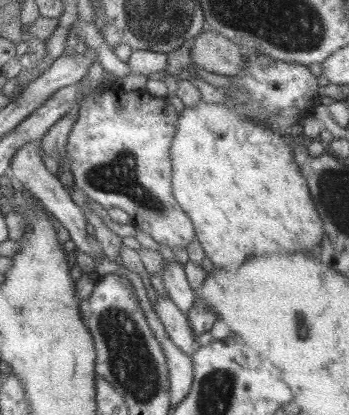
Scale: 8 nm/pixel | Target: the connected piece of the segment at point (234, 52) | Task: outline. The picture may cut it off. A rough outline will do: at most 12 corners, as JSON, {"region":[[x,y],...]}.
{"region":[[209,29],[193,37],[194,66],[224,76],[241,73],[239,45]]}

